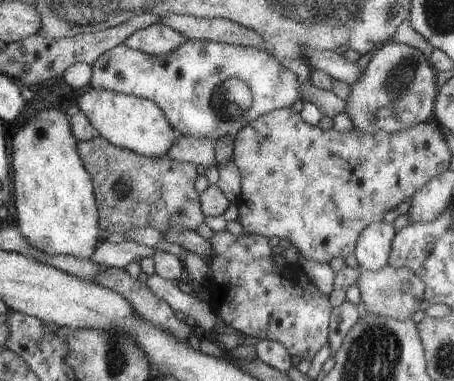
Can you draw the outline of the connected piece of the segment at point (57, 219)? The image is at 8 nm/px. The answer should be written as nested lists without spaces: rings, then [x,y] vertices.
[[[56,108],[38,114],[18,130],[12,144],[14,198],[20,234],[40,252],[90,259],[98,246],[98,205],[92,179],[76,150],[66,114]]]

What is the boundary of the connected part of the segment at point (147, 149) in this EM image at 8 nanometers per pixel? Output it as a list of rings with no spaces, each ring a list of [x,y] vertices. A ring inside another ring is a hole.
[[[92,88],[77,98],[77,105],[90,119],[98,134],[110,144],[125,148],[142,156],[160,158],[168,153],[178,140],[165,112],[154,101],[110,90]]]

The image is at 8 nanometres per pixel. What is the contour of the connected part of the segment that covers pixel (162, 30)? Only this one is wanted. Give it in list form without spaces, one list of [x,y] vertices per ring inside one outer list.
[[[156,23],[136,30],[123,43],[124,46],[143,53],[166,56],[181,48],[186,40],[181,32]]]

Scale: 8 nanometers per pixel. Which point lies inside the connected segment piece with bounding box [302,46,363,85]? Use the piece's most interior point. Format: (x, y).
(339, 68)

